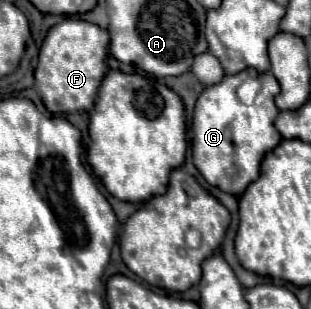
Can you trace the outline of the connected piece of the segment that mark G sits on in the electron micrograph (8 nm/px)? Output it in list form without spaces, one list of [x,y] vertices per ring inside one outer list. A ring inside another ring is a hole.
[[[247,68],[239,74],[227,74],[219,84],[213,84],[201,92],[193,112],[193,164],[207,180],[207,184],[221,188],[227,194],[241,196],[245,188],[259,178],[259,164],[263,156],[281,142],[281,134],[273,126],[279,110],[275,106],[275,94],[279,92],[277,80],[271,72],[259,74]],[[247,78],[261,82],[261,92],[251,106],[245,106],[237,98],[237,88]]]

